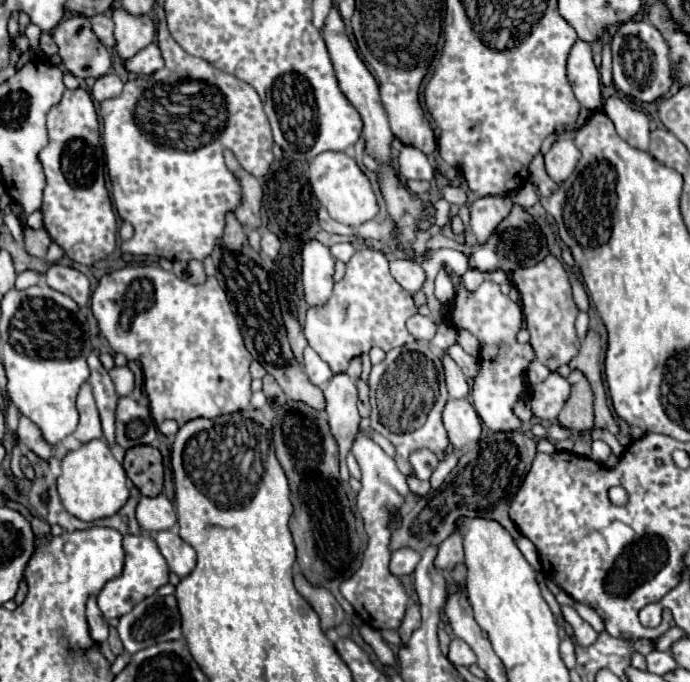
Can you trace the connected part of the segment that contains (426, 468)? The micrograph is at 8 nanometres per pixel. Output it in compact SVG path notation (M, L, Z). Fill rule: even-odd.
M418 450L418 452L414 452L410 456L410 462L412 462L416 478L420 478L420 480L430 480L434 468L438 466L438 458L430 450Z

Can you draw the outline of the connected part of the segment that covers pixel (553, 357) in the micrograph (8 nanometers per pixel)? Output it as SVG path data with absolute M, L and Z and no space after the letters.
M548 254L536 266L514 270L512 282L520 292L522 312L526 318L526 328L530 332L530 344L536 352L536 358L550 370L558 370L562 364L568 364L580 348L580 340L576 338L574 330L578 308L572 300L572 288L564 264L552 254Z

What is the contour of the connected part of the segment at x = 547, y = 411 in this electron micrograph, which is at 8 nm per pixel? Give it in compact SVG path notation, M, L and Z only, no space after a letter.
M550 372L550 376L540 382L534 384L530 390L530 406L532 406L532 414L536 418L542 420L556 420L558 412L562 410L564 402L570 396L570 384L564 376L560 376L558 372Z

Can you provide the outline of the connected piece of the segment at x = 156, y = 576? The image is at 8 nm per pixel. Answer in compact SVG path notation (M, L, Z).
M142 534L124 536L124 552L126 552L126 562L124 562L122 574L106 582L104 588L98 592L98 608L106 618L124 616L126 612L132 610L132 606L152 596L160 586L168 582L168 564L152 538L142 538Z

